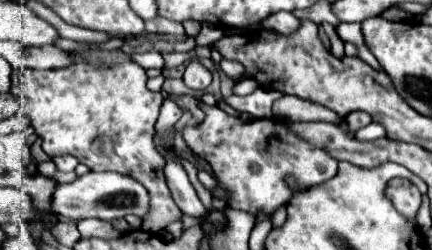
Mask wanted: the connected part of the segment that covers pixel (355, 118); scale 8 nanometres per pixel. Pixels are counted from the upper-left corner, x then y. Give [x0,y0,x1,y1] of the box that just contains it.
[346,111,372,131]

